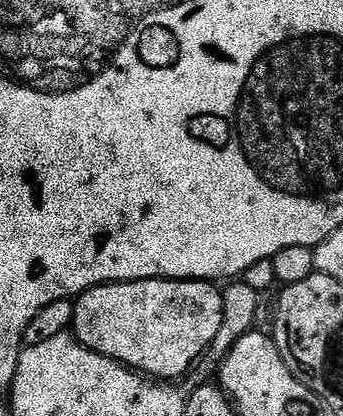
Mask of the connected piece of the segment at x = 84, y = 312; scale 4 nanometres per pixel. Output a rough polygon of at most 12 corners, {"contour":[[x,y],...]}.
{"contour":[[206,280],[77,295],[81,346],[178,380],[222,326]]}

